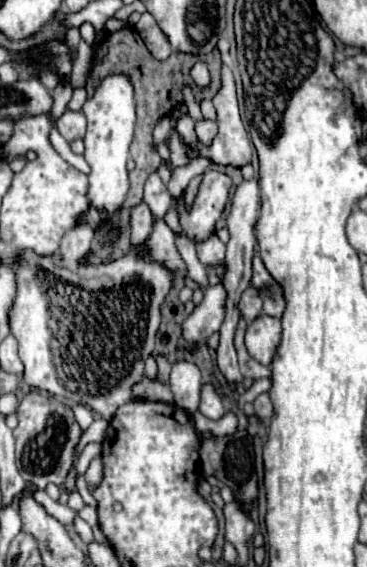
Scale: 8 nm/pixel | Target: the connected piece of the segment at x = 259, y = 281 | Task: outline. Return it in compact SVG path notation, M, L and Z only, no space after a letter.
M255 253L255 273L253 273L253 285L259 289L263 297L263 313L281 319L285 311L285 297L281 285L269 275L265 269L259 253Z

